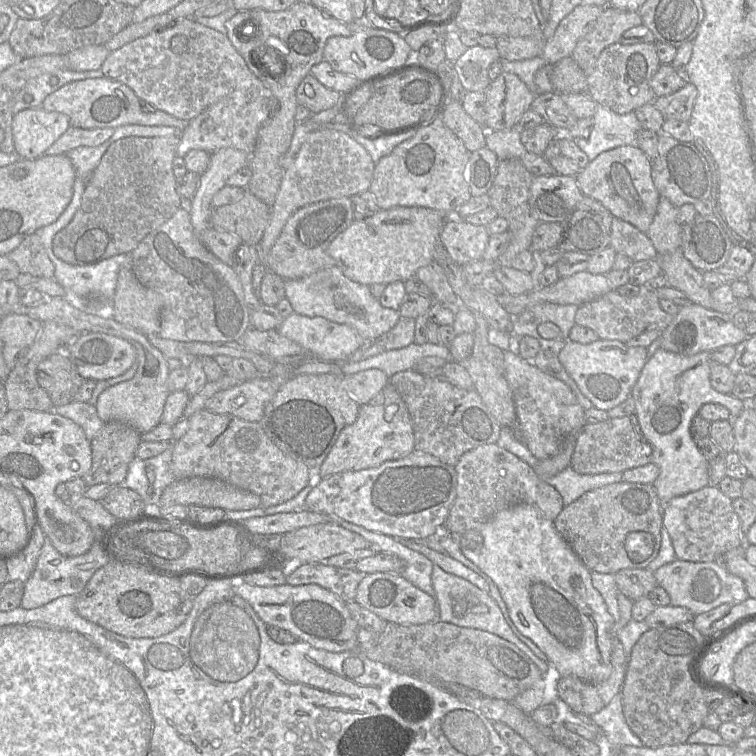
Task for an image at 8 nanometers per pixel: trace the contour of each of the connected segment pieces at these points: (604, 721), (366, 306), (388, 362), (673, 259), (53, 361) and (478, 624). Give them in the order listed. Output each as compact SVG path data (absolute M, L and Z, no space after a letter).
M621 690L607 706L590 717L602 729L606 746L644 746L641 739L632 732L626 723L623 714Z
M337 265L297 280L285 280L285 297L294 313L323 317L354 328L364 341L371 341L391 330L401 319L399 310L381 306L368 286L348 279Z
M413 342L404 348L388 350L358 362L342 362L340 374L345 376L376 368L391 378L397 372L412 369L420 359L428 356L452 360L448 346L429 342L424 344Z
M681 248L671 254L658 256L662 274L666 277L667 285L682 291L692 303L711 309L711 292L703 278L703 272L696 269L687 260Z
M58 352L40 362L37 382L56 407L71 403L85 379L77 372L69 356Z
M434 565L433 567L431 578L438 606L438 618L441 622L493 633L514 644L539 668L542 673L545 673L548 670L548 663L535 656L534 653L520 641L518 637L516 637L505 621L497 603L489 593L482 591L474 584L461 577L443 571L437 565Z

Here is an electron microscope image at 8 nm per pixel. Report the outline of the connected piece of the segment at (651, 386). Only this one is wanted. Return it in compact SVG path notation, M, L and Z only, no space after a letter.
M660 347L647 360L631 392L641 431L652 446L652 463L660 469L653 486L662 508L672 498L710 484L709 461L699 451L690 432L691 422L700 408L706 403L721 404L729 410L731 419L737 418L744 409L743 401L713 389L710 363L711 352L685 356Z

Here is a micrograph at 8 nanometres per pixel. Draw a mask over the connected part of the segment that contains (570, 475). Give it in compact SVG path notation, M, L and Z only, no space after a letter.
M571 466L549 478L547 483L562 496L564 506L571 504L584 493L608 484L622 481L621 472L579 474Z

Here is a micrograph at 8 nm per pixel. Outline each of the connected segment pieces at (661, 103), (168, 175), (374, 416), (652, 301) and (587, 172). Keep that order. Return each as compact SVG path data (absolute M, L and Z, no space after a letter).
M687 82L685 86L678 91L670 95L656 97L652 103L665 119L676 119L688 122L697 95L698 90L696 86Z
M129 136L112 143L88 180L78 210L70 223L53 238L53 252L60 260L78 266L93 265L120 254L131 254L146 235L165 223L179 208L172 163L180 136Z
M389 382L381 391L384 403L360 406L356 421L344 427L327 458L319 467L321 478L344 471L375 468L386 461L403 458L415 450L411 417L397 389Z
M638 286L640 292L634 297L626 297L615 290L578 307L575 315L577 325L593 330L601 340L619 340L627 343L638 335L652 330L663 331L673 320L674 316L666 313L660 299L648 286Z
M619 146L600 153L579 171L576 180L583 195L599 201L614 217L647 234L660 198L651 171L652 161L639 147Z

